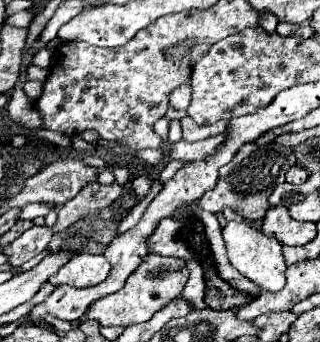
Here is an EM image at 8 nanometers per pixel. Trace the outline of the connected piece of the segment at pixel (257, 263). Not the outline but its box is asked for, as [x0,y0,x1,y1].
[223,222,285,292]

